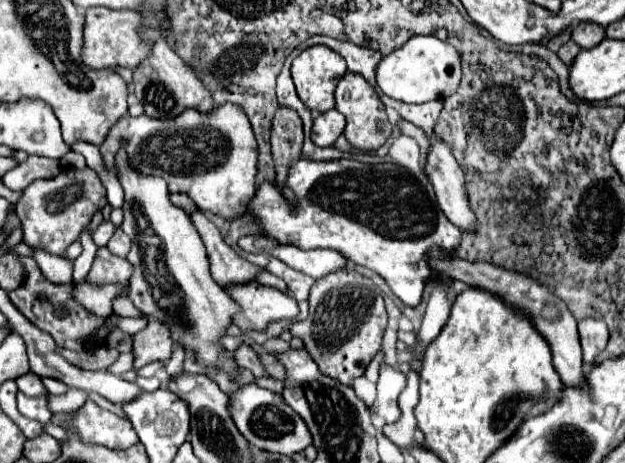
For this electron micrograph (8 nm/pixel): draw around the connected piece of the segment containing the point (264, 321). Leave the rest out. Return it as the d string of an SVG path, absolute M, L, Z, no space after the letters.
M255 280L227 284L227 292L241 306L241 310L231 316L231 322L237 324L241 330L261 332L273 320L293 320L299 314L297 300L273 286L263 286Z

